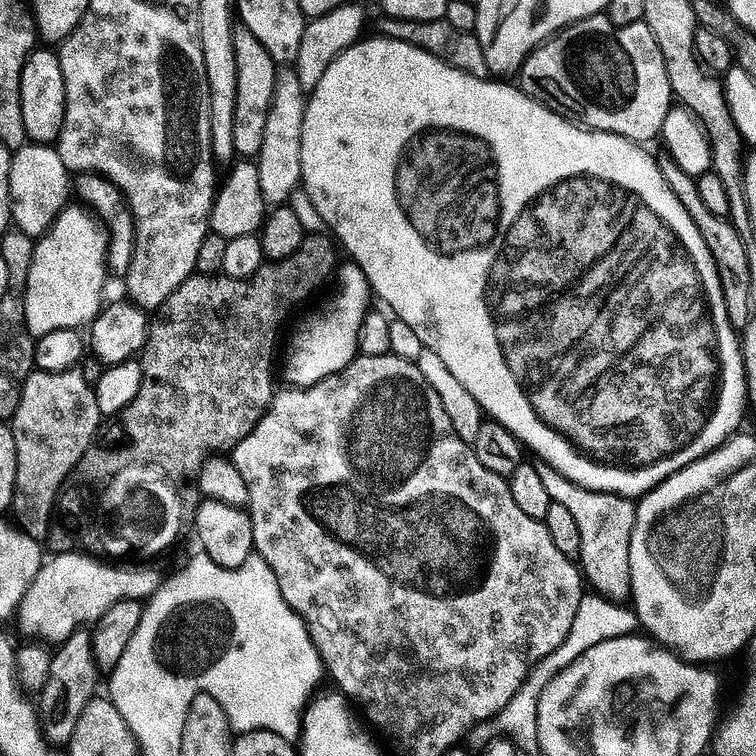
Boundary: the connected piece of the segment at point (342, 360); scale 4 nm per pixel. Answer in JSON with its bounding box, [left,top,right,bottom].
[282,262,374,388]

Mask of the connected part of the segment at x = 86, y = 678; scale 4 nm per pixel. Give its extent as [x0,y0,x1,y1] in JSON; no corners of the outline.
[38,630,102,741]

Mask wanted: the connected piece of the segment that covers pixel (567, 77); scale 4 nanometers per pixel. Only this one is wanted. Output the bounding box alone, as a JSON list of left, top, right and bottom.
[518,14,674,146]

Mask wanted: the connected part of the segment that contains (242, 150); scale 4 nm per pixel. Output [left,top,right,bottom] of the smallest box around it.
[234,30,278,158]

